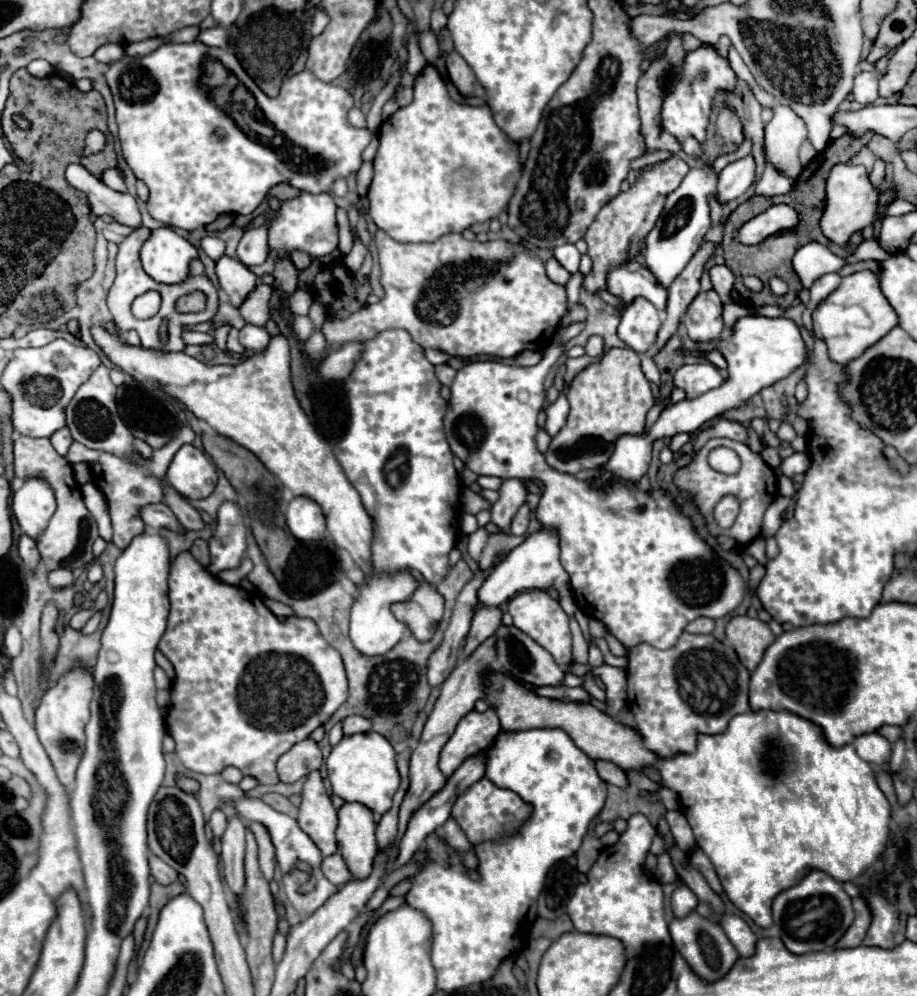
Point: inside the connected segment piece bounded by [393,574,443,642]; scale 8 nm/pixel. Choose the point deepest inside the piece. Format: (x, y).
(421, 613)

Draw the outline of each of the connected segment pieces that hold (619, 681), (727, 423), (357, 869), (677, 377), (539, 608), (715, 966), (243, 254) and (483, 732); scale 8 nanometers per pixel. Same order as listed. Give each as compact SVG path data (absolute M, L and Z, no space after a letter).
M601 664L599 668L591 670L593 676L601 678L605 684L607 694L607 710L605 714L617 720L619 710L625 706L625 686L627 686L627 674L621 668L613 668L609 664Z
M715 418L711 424L705 424L699 432L693 432L691 434L691 444L693 444L693 452L697 454L703 444L713 438L713 436L725 436L725 438L731 438L731 440L737 440L737 442L743 442L743 444L749 444L749 432L747 428L741 424L741 422L735 422L735 420L729 420L729 418Z
M345 802L339 808L337 848L353 878L365 878L371 874L379 848L375 842L373 812L365 804Z
M709 362L701 364L685 364L673 374L675 388L685 390L687 398L693 400L713 388L719 388L725 382L725 378L719 374L715 366L709 366Z
M545 590L521 592L513 600L509 600L507 612L513 618L513 626L517 626L521 632L525 632L529 638L533 638L541 648L545 648L561 668L571 664L571 660L573 660L573 656L571 656L571 630L569 630L567 614L563 612L563 608L559 606L557 600L549 598L549 594Z
M695 910L689 912L685 918L673 918L669 922L669 932L673 938L675 948L681 952L681 956L689 962L689 966L703 978L703 980L719 980L721 976L725 976L731 966L735 964L735 960L739 958L737 950L733 948L733 944L729 942L727 934L723 932L721 926L713 924L711 920L699 916Z
M267 226L245 230L237 246L237 258L247 268L255 268L267 260L267 250Z
M493 708L485 712L469 712L465 714L453 736L447 740L447 744L441 750L439 768L445 776L451 776L469 756L479 754L481 750L489 748L501 730L499 718Z

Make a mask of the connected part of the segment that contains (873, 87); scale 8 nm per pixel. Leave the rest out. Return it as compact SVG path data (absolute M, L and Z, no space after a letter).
M861 72L861 74L855 76L853 96L859 104L871 104L879 98L877 80L879 80L879 76L875 72Z

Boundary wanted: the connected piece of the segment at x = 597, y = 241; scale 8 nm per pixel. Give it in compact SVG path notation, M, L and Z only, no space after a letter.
M669 158L669 160L663 160L659 164L653 164L653 168L643 172L643 176L627 192L617 194L611 202L607 202L601 208L595 222L589 226L589 230L585 234L585 242L589 246L587 254L593 260L593 272L589 276L585 276L585 280L583 280L583 286L589 292L605 288L607 268L623 264L623 250L625 250L627 258L637 256L639 248L645 242L645 236L655 226L655 222L663 210L667 194L673 192L681 184L681 180L685 178L687 172L689 172L687 164L683 160L677 160L677 158Z

